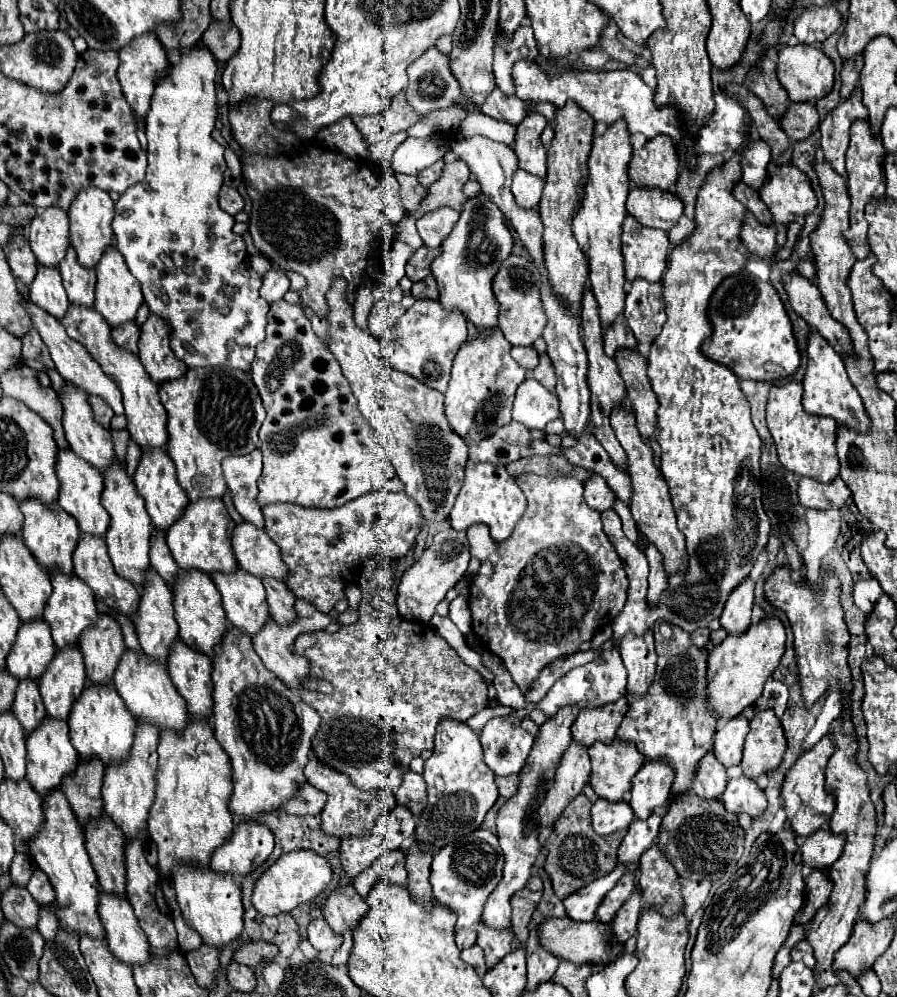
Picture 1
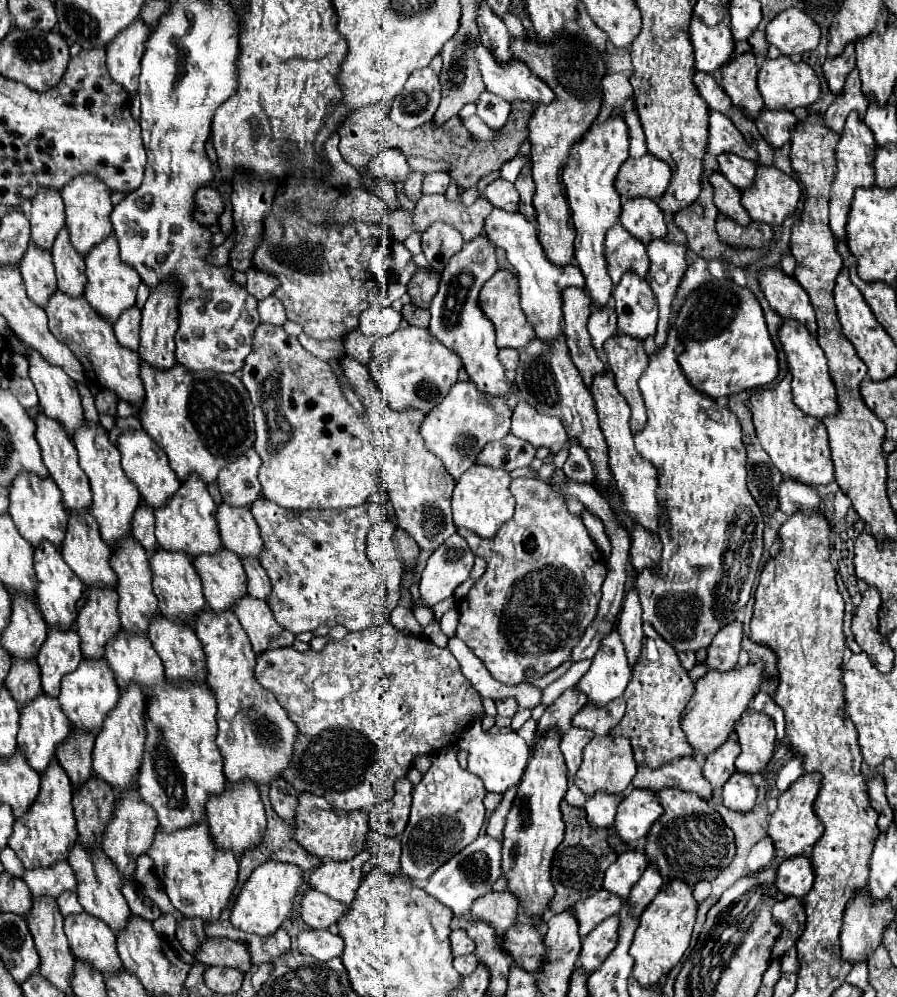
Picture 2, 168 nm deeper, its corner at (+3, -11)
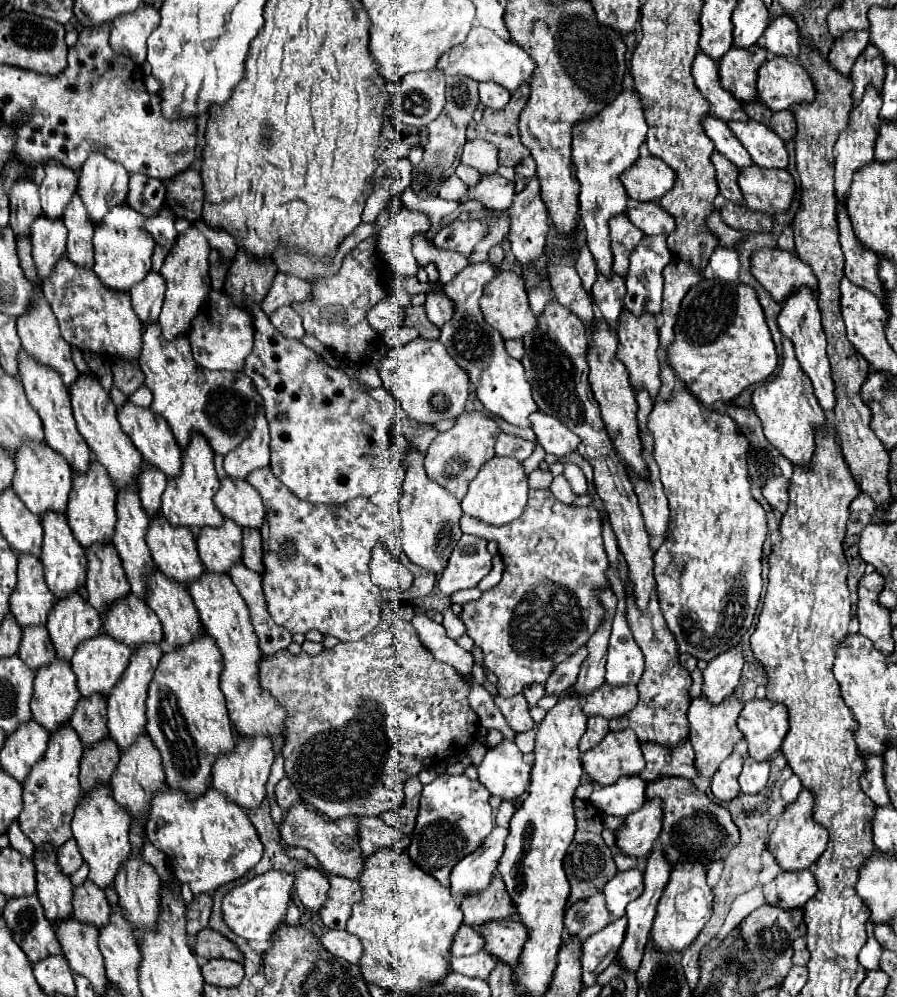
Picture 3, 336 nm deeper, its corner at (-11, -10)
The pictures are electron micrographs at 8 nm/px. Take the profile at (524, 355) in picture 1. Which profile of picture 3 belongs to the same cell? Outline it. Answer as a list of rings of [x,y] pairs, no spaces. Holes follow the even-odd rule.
[[[498,271],[492,283],[488,283],[488,287],[484,289],[484,295],[480,299],[480,309],[484,313],[484,319],[496,331],[500,331],[504,339],[514,339],[514,341],[506,341],[506,351],[510,357],[520,359],[524,355],[524,343],[520,339],[524,339],[528,333],[532,333],[532,329],[536,329],[536,317],[532,315],[528,305],[524,277],[520,277],[514,271]]]

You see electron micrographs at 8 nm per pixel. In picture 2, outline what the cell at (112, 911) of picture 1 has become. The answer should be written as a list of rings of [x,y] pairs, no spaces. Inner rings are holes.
[[[76,840],[72,846],[70,846],[70,856],[68,856],[68,864],[70,868],[74,870],[74,876],[78,878],[78,884],[76,884],[76,894],[78,894],[78,902],[82,904],[82,908],[104,920],[114,932],[122,930],[126,926],[126,918],[130,916],[130,908],[128,908],[128,902],[126,898],[122,896],[120,888],[124,884],[124,876],[116,870],[114,862],[104,854],[104,850],[96,848],[96,850],[86,850],[82,846],[80,840]]]

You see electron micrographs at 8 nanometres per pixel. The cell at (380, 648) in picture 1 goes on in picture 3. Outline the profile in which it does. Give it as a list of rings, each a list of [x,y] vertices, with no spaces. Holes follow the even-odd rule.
[[[387,601],[382,605],[386,605],[386,607],[382,611],[382,619],[380,619],[378,627],[368,637],[364,637],[356,643],[338,643],[332,649],[324,649],[320,655],[308,655],[304,651],[298,653],[298,655],[292,655],[288,649],[282,649],[280,653],[264,657],[262,663],[260,663],[260,685],[264,689],[268,689],[288,711],[286,741],[284,741],[284,749],[282,749],[286,777],[298,789],[302,801],[314,805],[318,811],[322,811],[330,819],[340,819],[340,817],[348,817],[348,815],[360,815],[360,817],[382,815],[384,811],[396,809],[404,801],[404,783],[406,783],[406,779],[418,775],[422,771],[426,759],[448,759],[448,757],[454,757],[454,755],[462,753],[464,747],[470,741],[474,741],[476,727],[478,727],[478,715],[472,711],[472,707],[468,703],[468,695],[470,695],[470,689],[472,689],[470,681],[466,677],[462,677],[452,665],[436,661],[434,655],[420,643],[414,627],[408,621],[402,621],[398,617],[395,609],[402,609],[405,603]]]

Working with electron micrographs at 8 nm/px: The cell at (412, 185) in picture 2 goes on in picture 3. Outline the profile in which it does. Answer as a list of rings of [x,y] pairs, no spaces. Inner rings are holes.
[[[446,77],[446,107],[444,111],[438,115],[438,119],[434,119],[428,125],[428,143],[424,145],[424,159],[420,165],[414,167],[412,171],[412,191],[420,197],[420,199],[428,199],[438,195],[438,187],[440,183],[450,177],[454,173],[454,169],[460,165],[460,157],[462,157],[462,147],[466,143],[466,127],[472,121],[472,113],[476,111],[476,103],[478,103],[478,81],[472,81],[470,77]]]

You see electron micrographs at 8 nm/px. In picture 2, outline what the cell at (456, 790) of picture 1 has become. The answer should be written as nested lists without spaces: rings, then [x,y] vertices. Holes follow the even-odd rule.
[[[456,746],[442,748],[432,756],[432,768],[422,776],[422,782],[412,790],[412,810],[404,832],[400,834],[402,856],[400,868],[412,880],[426,880],[438,866],[458,854],[462,848],[478,838],[484,824],[484,796],[482,780],[468,770],[462,770],[456,760]]]

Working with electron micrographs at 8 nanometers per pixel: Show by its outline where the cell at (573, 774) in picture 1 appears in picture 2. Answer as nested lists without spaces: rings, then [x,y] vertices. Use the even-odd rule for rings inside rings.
[[[570,728],[564,736],[562,736],[562,754],[568,766],[568,776],[572,778],[582,762],[582,750],[584,746],[594,738],[594,734],[590,730],[582,730],[582,728]]]

